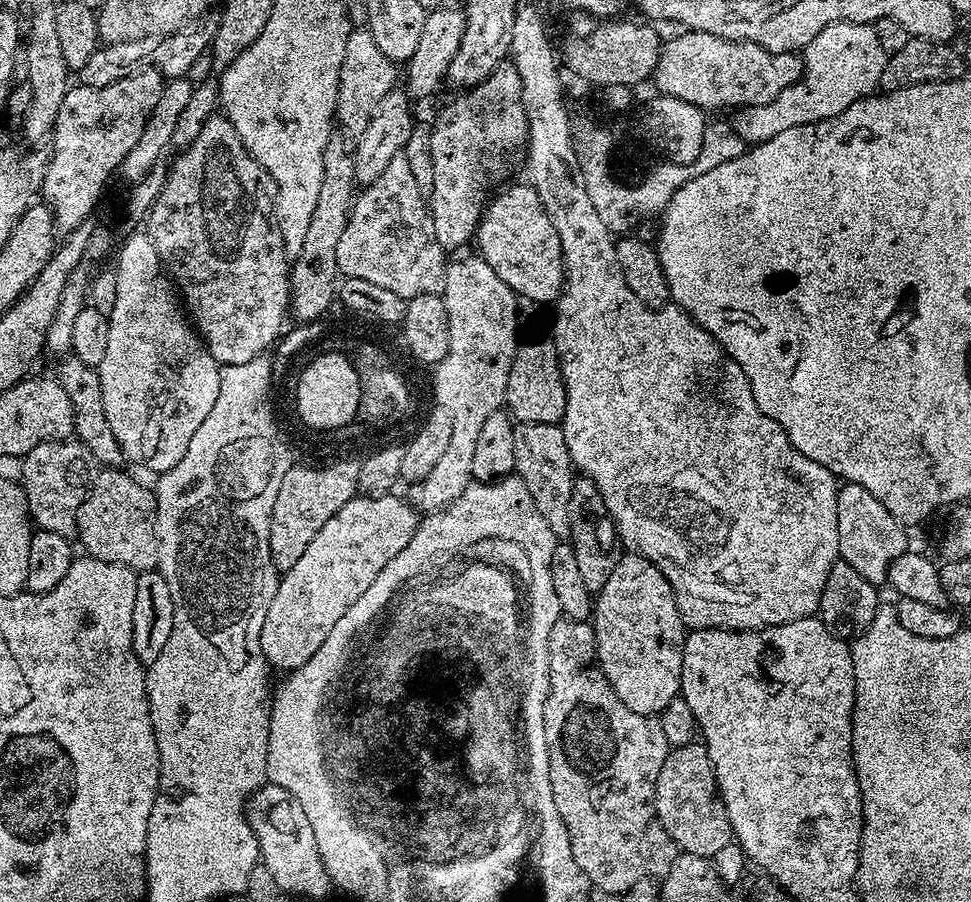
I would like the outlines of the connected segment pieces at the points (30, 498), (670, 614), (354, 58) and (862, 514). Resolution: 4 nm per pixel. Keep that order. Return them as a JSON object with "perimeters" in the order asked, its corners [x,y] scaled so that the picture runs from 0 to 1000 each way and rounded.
{"perimeters":[[[[78,486],[43,490],[24,507],[23,514],[23,535],[34,582],[40,589],[64,592],[64,596],[74,599],[78,594],[80,565],[84,565],[84,557],[89,557],[105,516],[99,511],[97,503],[93,503],[91,496]]],[[[643,614],[627,632],[612,665],[612,695],[618,742],[653,792],[676,794],[700,771],[706,693],[690,645],[674,623]]],[[[378,33],[371,35],[364,34],[358,41],[356,64],[353,65],[352,78],[350,79],[350,99],[346,110],[345,136],[361,153],[370,153],[377,140],[385,131],[385,126],[391,121],[398,108],[409,96],[408,80],[409,72],[389,55],[389,47]]],[[[866,535],[863,541],[863,618],[871,623],[871,627],[880,627],[880,632],[884,632],[884,636],[888,636],[888,641],[892,641],[892,645],[906,650],[913,644],[915,633],[921,623],[921,619],[925,619],[931,612],[936,611],[935,594],[932,582],[923,576],[912,561],[908,561],[908,557],[904,557],[904,552],[900,552],[900,548],[896,548],[896,543],[892,543],[883,537]]]]}

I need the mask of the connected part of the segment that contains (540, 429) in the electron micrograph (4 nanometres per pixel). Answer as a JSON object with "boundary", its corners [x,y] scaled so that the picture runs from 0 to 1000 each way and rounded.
{"boundary":[[[537,470],[529,472],[530,527],[550,551],[551,563],[559,572],[584,569],[590,543],[591,516],[583,498],[580,473],[571,470]]]}

